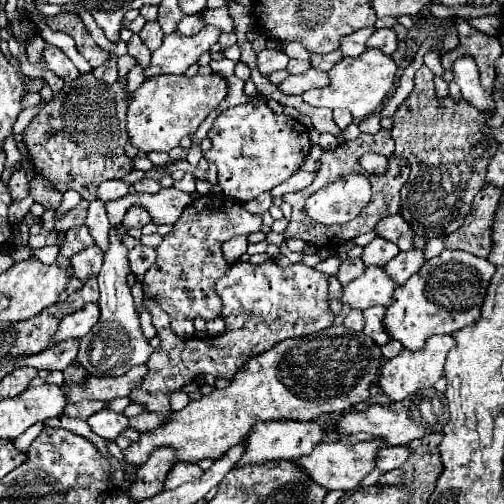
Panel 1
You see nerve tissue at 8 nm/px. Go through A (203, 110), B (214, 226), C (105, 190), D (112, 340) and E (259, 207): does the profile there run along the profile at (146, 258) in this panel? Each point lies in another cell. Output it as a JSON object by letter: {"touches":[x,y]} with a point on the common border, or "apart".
{"A":"apart","B":{"touches":[151,264]},"C":"apart","D":{"touches":[127,251]},"E":"apart"}

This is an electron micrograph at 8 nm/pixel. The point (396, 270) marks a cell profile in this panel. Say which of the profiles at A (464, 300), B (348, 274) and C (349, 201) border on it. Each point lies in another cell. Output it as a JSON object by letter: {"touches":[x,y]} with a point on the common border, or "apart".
{"A":{"touches":[414,273]},"B":"apart","C":"apart"}

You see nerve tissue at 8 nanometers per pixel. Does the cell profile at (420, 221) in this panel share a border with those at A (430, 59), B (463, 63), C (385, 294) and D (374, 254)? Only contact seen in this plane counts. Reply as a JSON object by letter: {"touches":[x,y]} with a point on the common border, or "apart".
{"A":{"touches":[429,69]},"B":{"touches":[474,105]},"C":"apart","D":"apart"}

